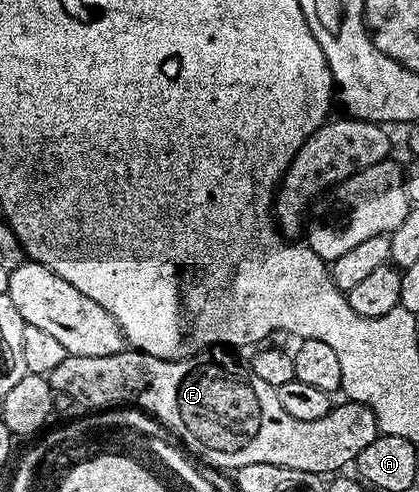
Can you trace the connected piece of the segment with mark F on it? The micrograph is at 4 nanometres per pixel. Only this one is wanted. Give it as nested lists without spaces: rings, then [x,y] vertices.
[[[132,348],[111,356],[70,354],[47,377],[58,395],[81,398],[83,405],[93,406],[89,408],[124,404],[152,415],[204,465],[220,472],[235,472],[247,464],[275,464],[333,476],[348,462],[356,463],[359,452],[377,438],[377,417],[358,402],[342,401],[319,420],[295,420],[279,404],[277,387],[254,378],[229,354],[225,348],[192,358],[160,358]]]

